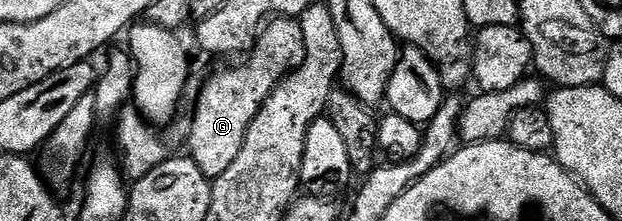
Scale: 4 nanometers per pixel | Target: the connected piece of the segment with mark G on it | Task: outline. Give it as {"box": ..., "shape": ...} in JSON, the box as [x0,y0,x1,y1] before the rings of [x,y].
{"box":[187,16,305,178],"shape":[[[281,16],[272,19],[262,29],[244,64],[215,72],[203,84],[199,101],[195,104],[195,117],[191,120],[191,133],[187,136],[189,158],[201,166],[201,174],[214,178],[225,174],[229,165],[241,154],[245,134],[257,118],[265,98],[271,96],[275,85],[293,68],[298,68],[305,55],[305,34],[298,19]]]}

